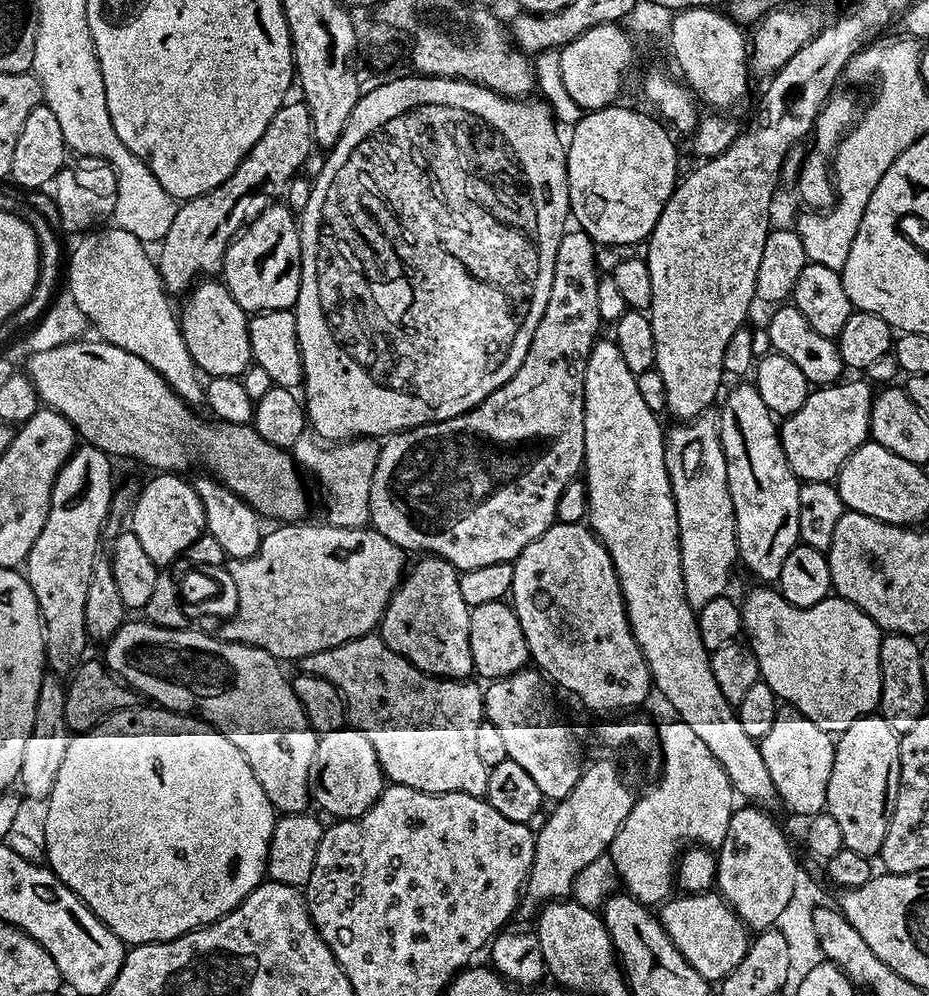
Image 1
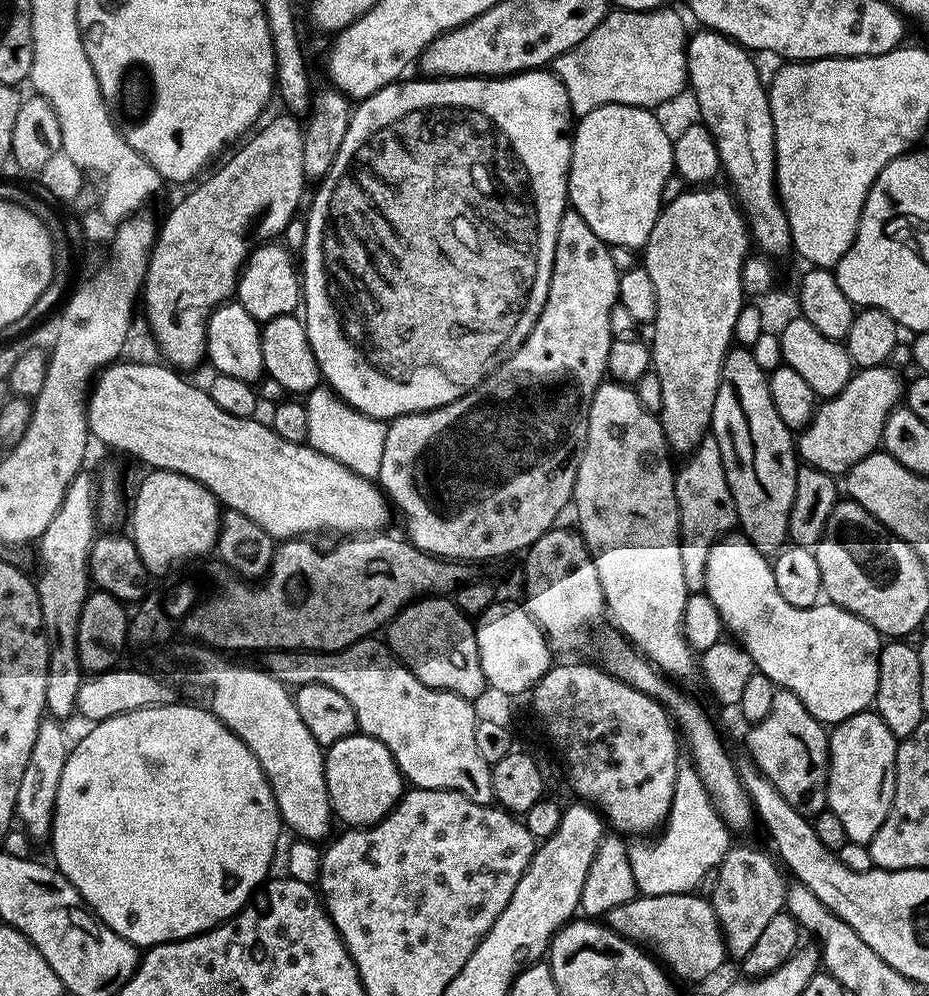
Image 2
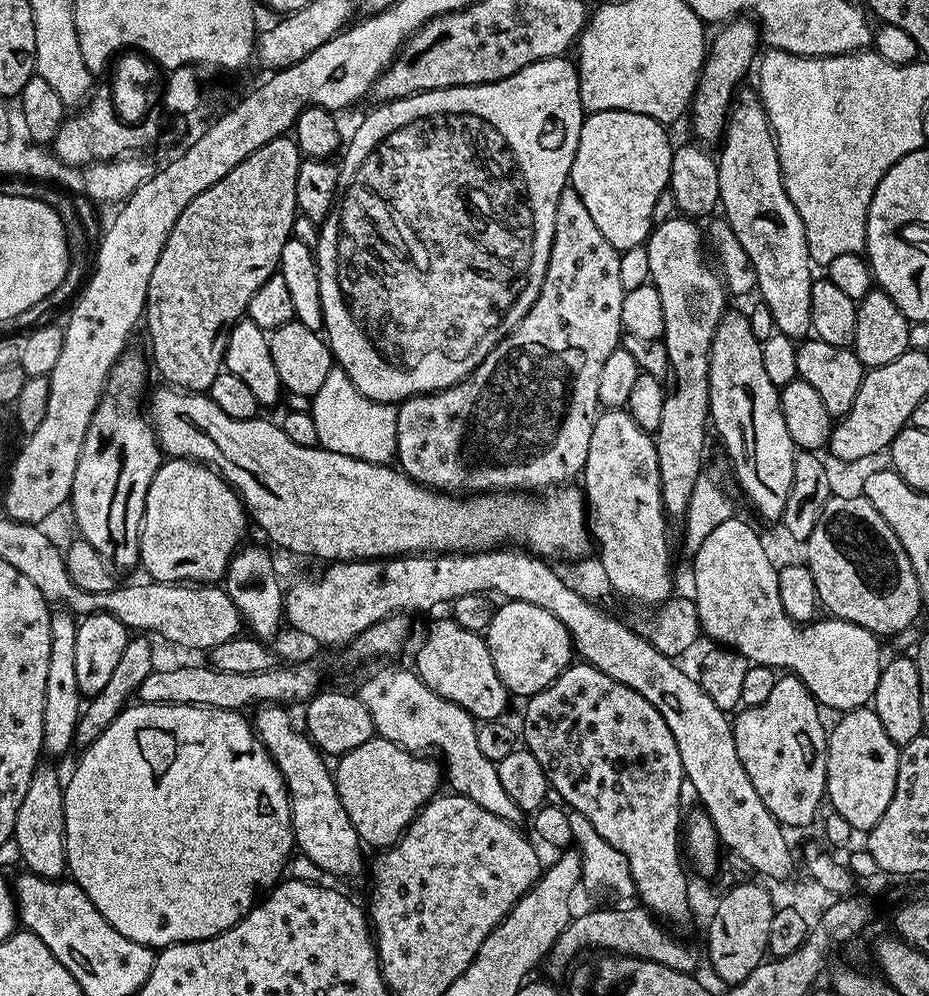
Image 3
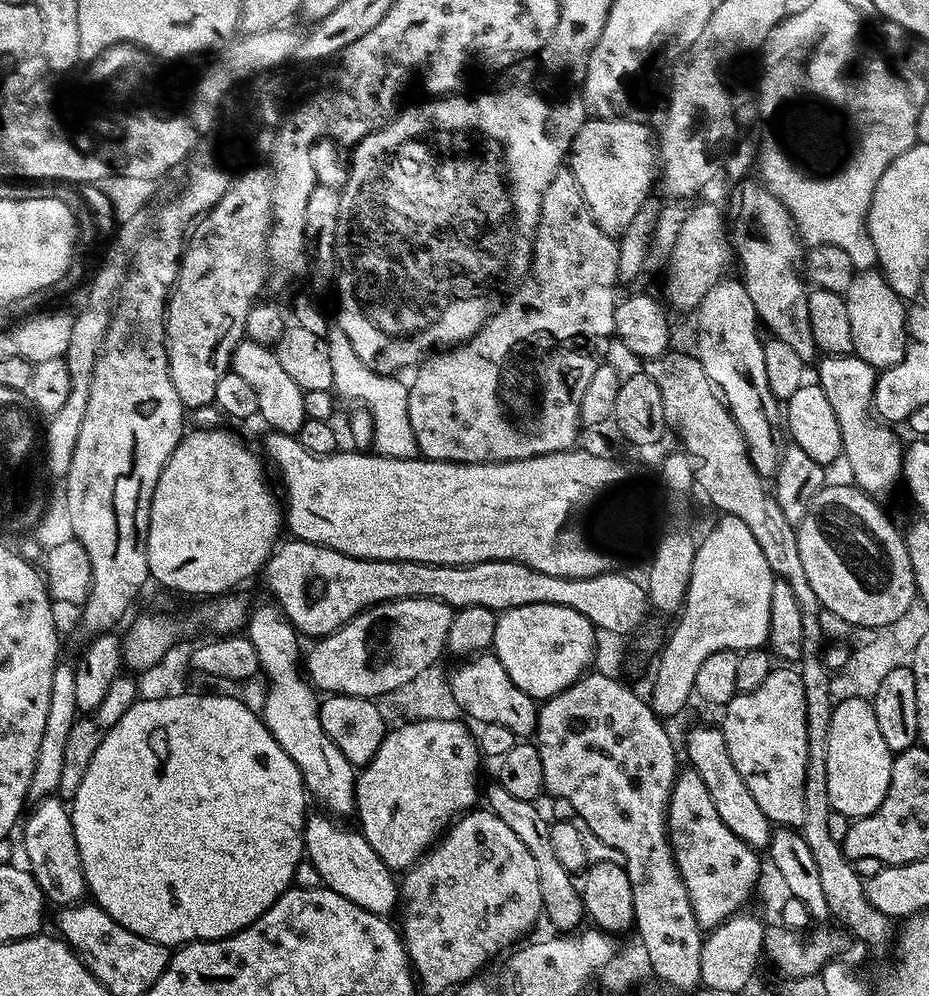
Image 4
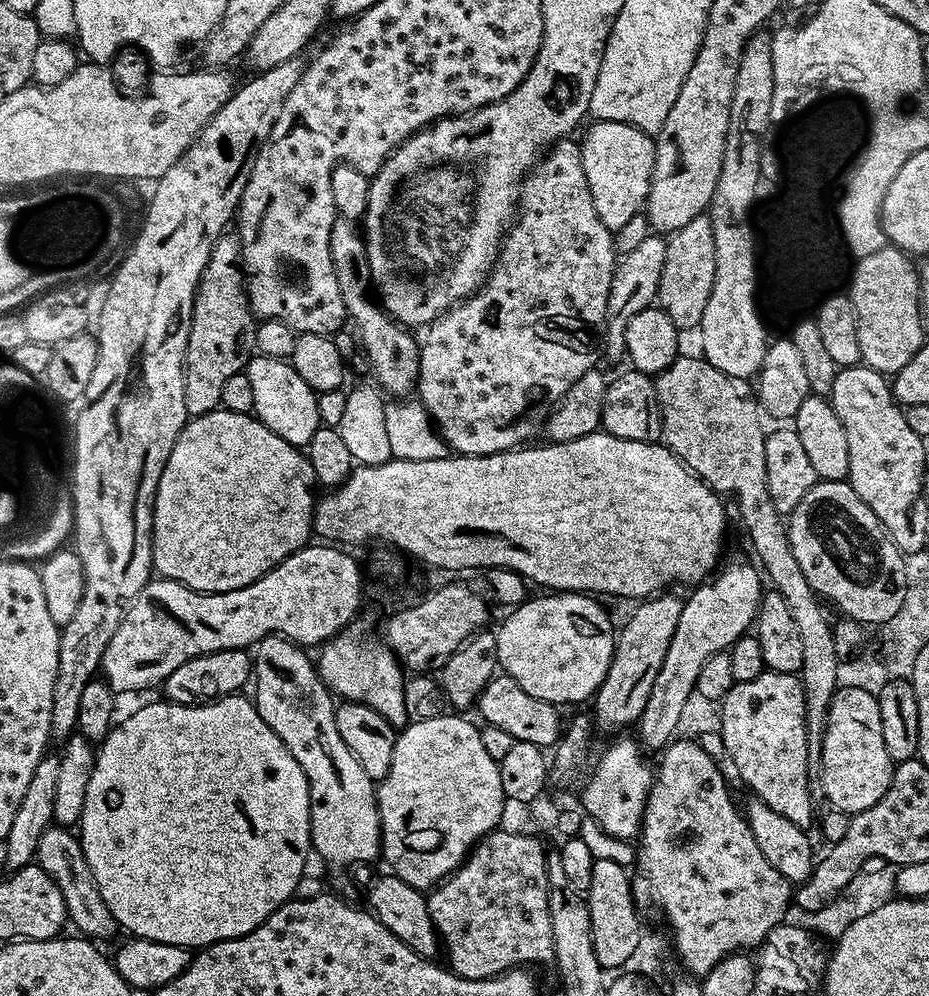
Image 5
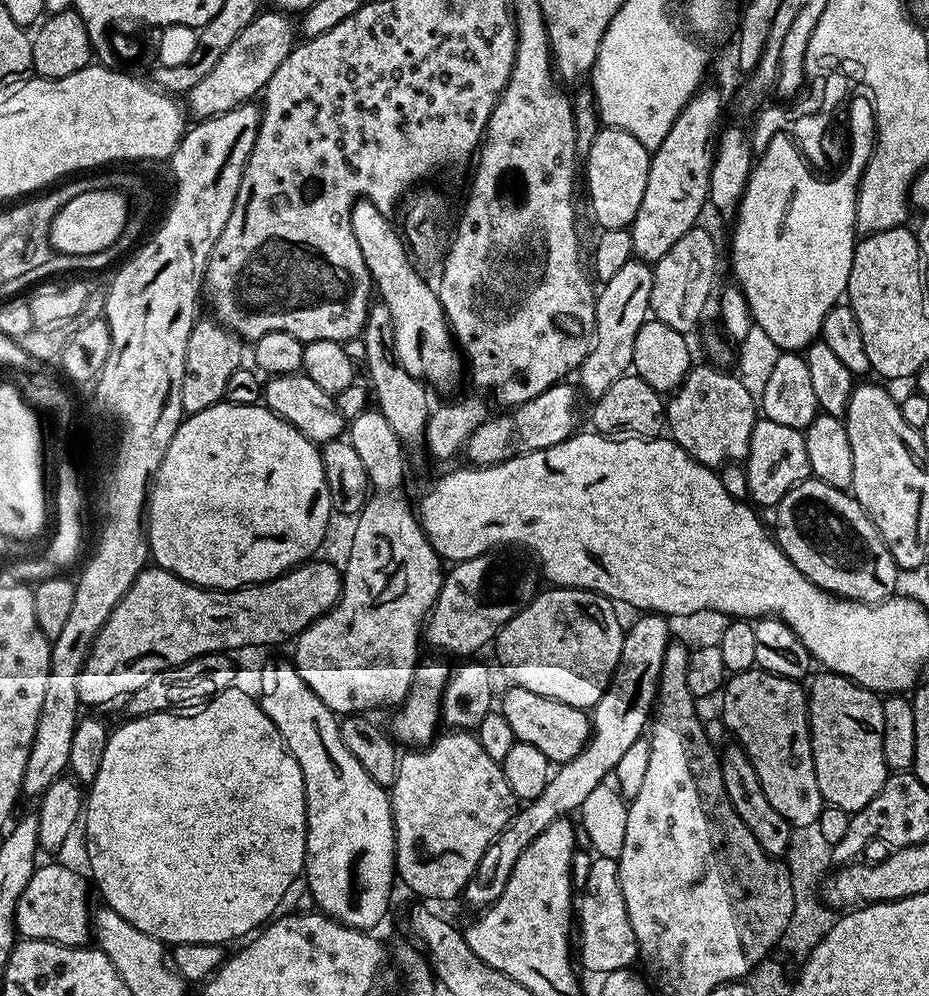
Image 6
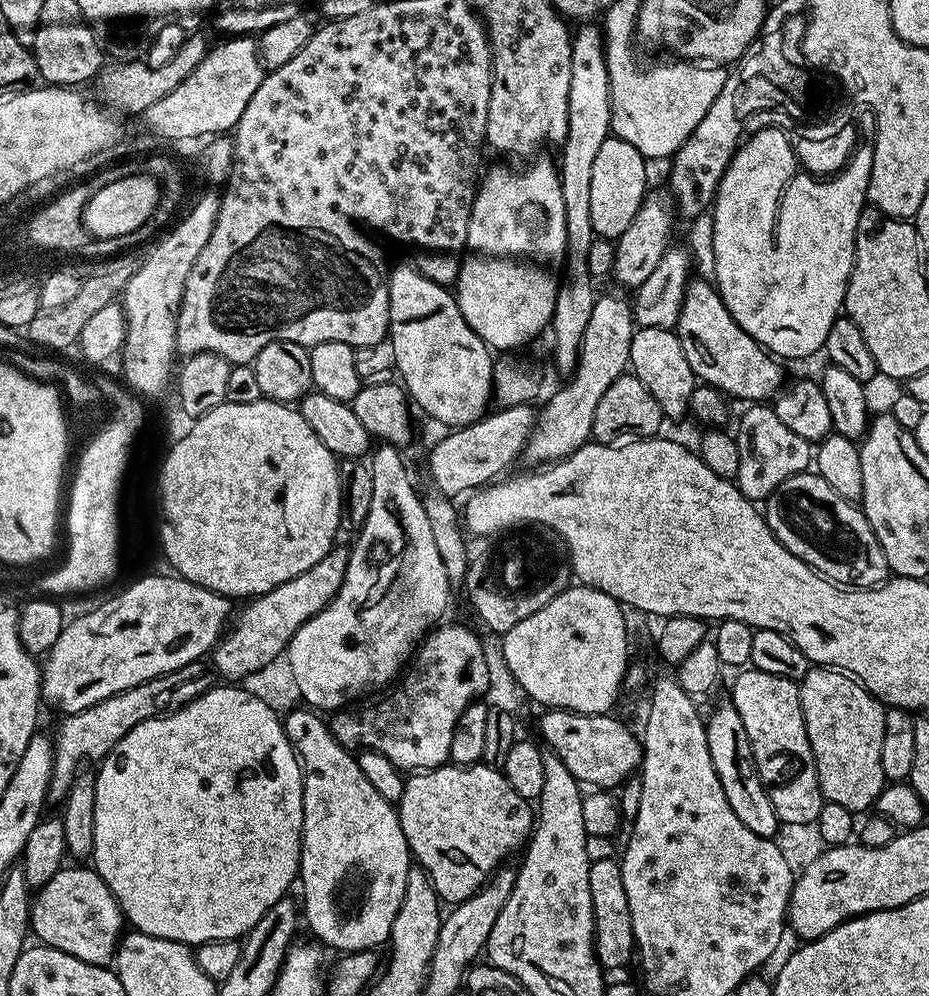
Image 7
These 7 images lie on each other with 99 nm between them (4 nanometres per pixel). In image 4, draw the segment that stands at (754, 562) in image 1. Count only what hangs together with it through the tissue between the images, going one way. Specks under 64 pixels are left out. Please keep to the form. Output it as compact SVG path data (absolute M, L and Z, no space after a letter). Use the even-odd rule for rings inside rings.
M722 278L702 298L696 316L696 348L694 355L702 362L706 378L710 378L716 391L724 397L730 414L746 442L750 462L754 470L765 478L775 477L780 461L780 448L776 436L772 433L772 416L768 413L768 403L774 397L766 382L766 358L762 325L756 314L754 298L748 293L748 286L743 279L728 280Z

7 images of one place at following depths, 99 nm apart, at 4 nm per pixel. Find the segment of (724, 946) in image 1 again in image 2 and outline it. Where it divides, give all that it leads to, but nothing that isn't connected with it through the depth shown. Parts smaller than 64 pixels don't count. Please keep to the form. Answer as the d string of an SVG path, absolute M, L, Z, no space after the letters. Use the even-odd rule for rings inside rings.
M693 893L637 894L606 913L612 931L637 946L651 950L673 977L708 980L726 961L724 935L711 899Z

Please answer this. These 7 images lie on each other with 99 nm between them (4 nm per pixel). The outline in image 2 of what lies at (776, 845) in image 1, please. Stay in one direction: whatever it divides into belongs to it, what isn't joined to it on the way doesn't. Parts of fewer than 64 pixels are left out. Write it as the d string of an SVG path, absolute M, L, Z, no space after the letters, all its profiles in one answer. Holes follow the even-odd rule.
M732 846L715 873L716 885L712 888L710 899L729 957L742 958L750 954L750 949L754 947L754 942L758 942L758 937L770 923L770 918L785 911L785 896L788 893L786 876L773 853L768 852L763 852L760 848Z

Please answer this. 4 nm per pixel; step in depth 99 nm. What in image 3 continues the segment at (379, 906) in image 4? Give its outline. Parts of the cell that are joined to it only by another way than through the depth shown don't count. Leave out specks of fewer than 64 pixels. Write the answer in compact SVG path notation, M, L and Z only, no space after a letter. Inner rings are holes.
M264 706L254 716L254 727L260 741L274 758L278 770L288 787L292 807L292 838L299 855L319 866L324 874L356 876L365 871L366 860L360 853L362 841L354 830L354 822L346 818L346 810L336 793L336 778L329 761L299 727L292 725L290 717L280 706Z

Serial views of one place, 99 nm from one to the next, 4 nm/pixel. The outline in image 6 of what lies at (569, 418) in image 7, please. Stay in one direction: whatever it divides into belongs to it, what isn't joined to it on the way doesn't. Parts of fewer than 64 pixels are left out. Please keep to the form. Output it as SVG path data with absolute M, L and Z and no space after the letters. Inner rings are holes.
M633 259L626 262L614 274L614 278L603 281L596 294L596 336L592 339L590 354L579 366L578 388L589 398L606 394L618 378L629 375L634 358L634 338L642 330L644 321L650 316L650 286L652 285L652 268L649 263Z

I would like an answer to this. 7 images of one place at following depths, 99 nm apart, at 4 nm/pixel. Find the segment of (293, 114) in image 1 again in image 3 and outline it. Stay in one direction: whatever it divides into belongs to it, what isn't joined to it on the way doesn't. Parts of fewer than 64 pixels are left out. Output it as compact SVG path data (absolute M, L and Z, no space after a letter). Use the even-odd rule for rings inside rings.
M285 134L274 138L270 142L266 142L266 146L254 150L254 154L250 154L250 158L246 158L246 162L238 162L238 166L234 166L234 170L230 170L230 174L226 174L226 178L222 178L222 182L214 182L214 186L202 190L202 194L198 194L198 198L194 198L194 202L190 202L190 206L186 206L186 210L182 210L182 214L178 214L178 222L174 222L174 226L168 231L166 246L162 246L162 254L158 254L158 262L154 262L154 274L150 274L148 303L146 305L148 340L152 343L153 361L151 360L151 363L154 368L154 363L156 363L156 368L160 371L161 378L164 379L161 381L165 385L181 392L204 394L214 382L214 378L218 378L218 374L224 368L224 351L228 345L229 329L237 320L245 319L250 306L250 298L254 298L254 294L258 294L261 286L281 267L282 261L280 259L284 256L284 247L287 246L288 239L292 236L292 223L295 222L296 218L298 219L295 183L298 181L301 161L301 150L291 135Z

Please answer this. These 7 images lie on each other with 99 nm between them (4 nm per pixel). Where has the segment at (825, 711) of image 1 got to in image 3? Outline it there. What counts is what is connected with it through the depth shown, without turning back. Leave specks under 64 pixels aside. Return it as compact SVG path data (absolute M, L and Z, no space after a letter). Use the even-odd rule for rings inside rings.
M733 518L722 522L722 526L718 526L712 533L706 537L706 542L702 542L702 546L698 546L698 550L694 553L692 564L692 584L696 587L694 591L694 599L698 606L698 618L700 619L700 631L705 637L709 636L712 642L720 646L735 648L737 652L741 652L744 657L752 664L765 664L768 668L783 670L785 673L797 676L799 680L810 690L810 694L816 703L823 706L825 709L837 708L837 713L843 714L851 712L853 708L863 708L876 695L876 687L878 686L878 678L882 667L882 659L880 660L880 644L875 632L866 630L857 624L851 624L848 620L838 620L835 618L817 618L805 625L797 624L791 620L782 610L782 598L778 594L778 568L777 565L772 565L772 560L768 557L768 552L764 549L764 544L760 541L760 536L747 524L744 520Z

